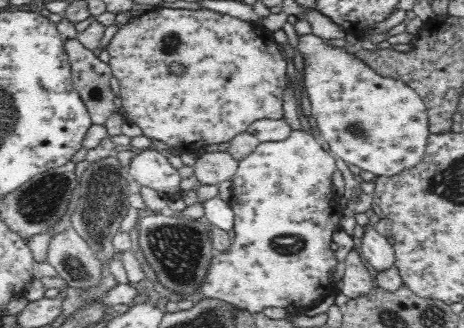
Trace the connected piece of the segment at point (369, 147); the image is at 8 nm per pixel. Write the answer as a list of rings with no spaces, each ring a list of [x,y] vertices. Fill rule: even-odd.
[[[314,33],[302,35],[299,34],[298,51],[304,59],[304,86],[306,87],[306,94],[308,94],[308,100],[312,104],[313,117],[318,122],[317,130],[320,132],[320,140],[325,144],[325,147],[331,152],[332,155],[337,158],[341,158],[346,164],[352,164],[358,168],[371,172],[376,177],[380,176],[396,176],[396,174],[402,174],[404,170],[410,170],[414,166],[418,166],[418,162],[422,160],[424,152],[426,152],[426,146],[428,146],[429,132],[429,117],[428,110],[424,102],[421,100],[420,95],[416,94],[416,91],[410,88],[406,83],[396,80],[395,78],[385,77],[374,70],[370,69],[366,63],[362,62],[362,59],[354,57],[352,52],[342,49],[342,47],[336,47],[328,44],[325,38],[319,37]]]

